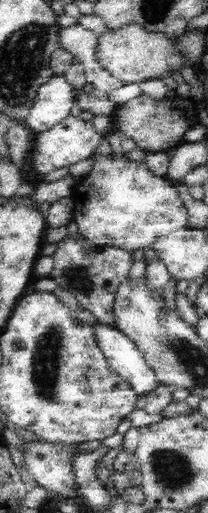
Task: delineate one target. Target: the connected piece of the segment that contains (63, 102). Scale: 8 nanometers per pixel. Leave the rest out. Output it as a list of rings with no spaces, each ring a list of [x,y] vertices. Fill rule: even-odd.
[[[56,74],[47,83],[40,85],[24,116],[24,127],[36,134],[45,132],[68,118],[76,103],[72,88],[64,76]]]

